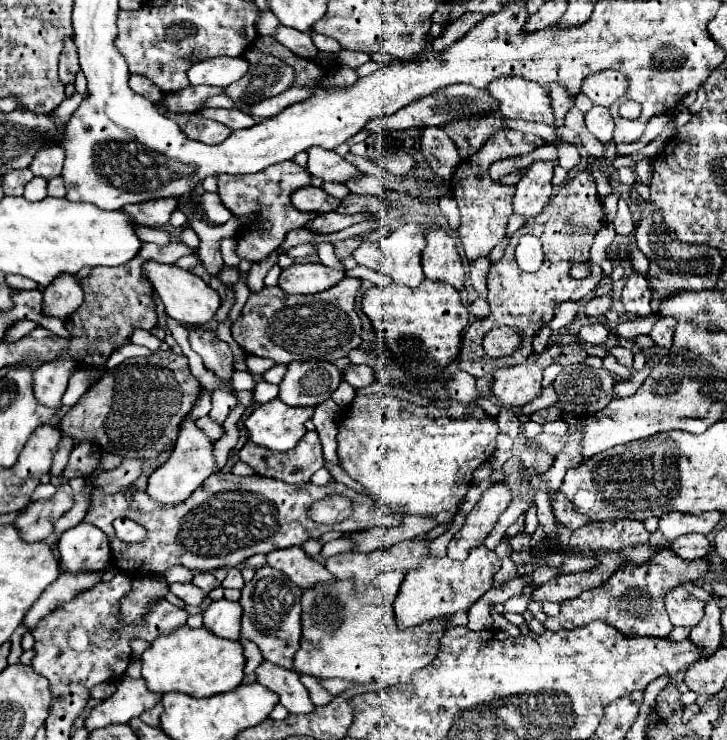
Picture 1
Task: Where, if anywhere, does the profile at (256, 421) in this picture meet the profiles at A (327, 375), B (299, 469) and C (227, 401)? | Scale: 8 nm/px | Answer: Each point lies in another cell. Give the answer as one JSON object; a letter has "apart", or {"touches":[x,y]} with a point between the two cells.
{"A":{"touches":[293,405]},"B":{"touches":[274,450]},"C":"apart"}

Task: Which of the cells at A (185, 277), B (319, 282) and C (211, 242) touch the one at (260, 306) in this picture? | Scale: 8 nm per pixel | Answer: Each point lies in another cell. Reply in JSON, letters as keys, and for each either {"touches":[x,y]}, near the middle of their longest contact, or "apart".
{"A":"apart","B":{"touches":[311,293]},"C":"apart"}

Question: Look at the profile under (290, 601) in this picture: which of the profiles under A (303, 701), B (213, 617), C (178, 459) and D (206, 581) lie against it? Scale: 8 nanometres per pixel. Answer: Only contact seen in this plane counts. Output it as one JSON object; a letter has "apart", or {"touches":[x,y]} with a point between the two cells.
{"A":{"touches":[276,664]},"B":{"touches":[241,619]},"C":"apart","D":"apart"}

